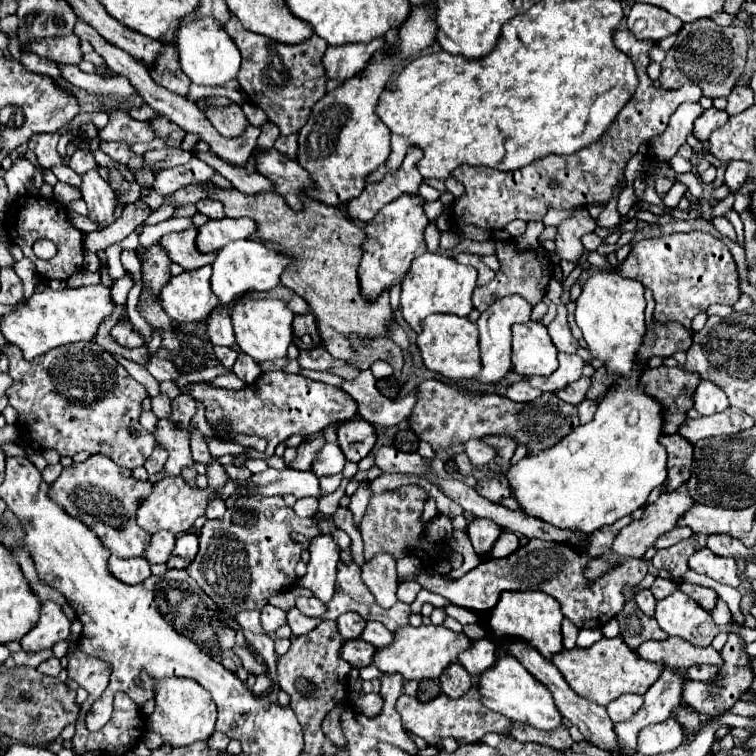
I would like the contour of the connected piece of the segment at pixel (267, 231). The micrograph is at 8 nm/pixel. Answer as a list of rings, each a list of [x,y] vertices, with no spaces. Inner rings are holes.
[[[216,188],[210,192],[210,198],[224,204],[228,218],[248,216],[256,220],[258,230],[252,240],[260,240],[268,248],[276,248],[298,258],[294,268],[288,268],[282,274],[282,284],[286,288],[292,288],[310,304],[310,310],[318,322],[322,342],[332,356],[350,360],[356,352],[350,342],[352,336],[374,340],[388,334],[388,326],[390,322],[394,322],[388,290],[384,290],[376,300],[364,300],[358,284],[358,264],[362,260],[362,244],[366,242],[366,232],[362,232],[362,228],[356,226],[354,220],[344,216],[340,208],[306,198],[304,210],[296,212],[276,192],[246,196],[238,190],[228,192]]]

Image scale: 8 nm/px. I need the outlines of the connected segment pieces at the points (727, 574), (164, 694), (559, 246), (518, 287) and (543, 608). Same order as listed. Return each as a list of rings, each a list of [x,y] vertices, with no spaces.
[[[702,548],[694,556],[690,556],[688,566],[690,566],[690,570],[694,570],[698,574],[706,574],[712,580],[722,582],[722,584],[728,584],[732,588],[738,588],[744,582],[742,572],[738,570],[734,558],[718,556],[714,552],[710,552],[708,548]]]
[[[164,678],[156,682],[156,710],[148,716],[148,730],[162,736],[166,744],[188,746],[198,740],[208,740],[214,732],[216,704],[198,682],[190,678]]]
[[[578,210],[570,220],[562,222],[558,226],[558,236],[556,236],[556,254],[560,256],[560,260],[578,262],[584,256],[582,236],[594,232],[594,228],[596,222],[590,218],[586,210]]]
[[[498,240],[496,242],[496,256],[500,260],[500,270],[496,272],[496,278],[490,284],[474,290],[474,296],[472,296],[474,308],[484,312],[496,298],[502,298],[502,296],[508,296],[508,294],[520,294],[532,306],[536,306],[544,298],[546,286],[548,286],[550,278],[553,277],[552,262],[550,258],[545,257],[545,251],[526,250],[526,252],[516,252],[514,246],[512,246],[512,240]]]
[[[502,592],[500,602],[490,610],[490,638],[500,650],[500,642],[518,640],[526,646],[538,650],[546,660],[550,660],[556,652],[564,650],[562,644],[562,612],[558,600],[546,596],[544,592]]]

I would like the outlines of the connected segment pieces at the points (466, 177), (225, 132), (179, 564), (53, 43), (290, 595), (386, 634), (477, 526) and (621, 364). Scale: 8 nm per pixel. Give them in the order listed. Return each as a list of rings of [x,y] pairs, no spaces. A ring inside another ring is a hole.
[[[616,30],[614,44],[632,58],[636,66],[636,74],[640,86],[632,100],[624,106],[618,114],[614,124],[604,132],[604,136],[582,148],[578,154],[570,156],[546,156],[534,160],[532,164],[514,170],[514,172],[498,172],[496,168],[486,166],[462,166],[452,172],[452,178],[464,184],[464,194],[452,202],[450,216],[454,224],[460,226],[474,226],[488,234],[504,228],[508,222],[520,220],[542,220],[546,210],[552,206],[556,210],[562,208],[576,208],[576,206],[590,206],[590,204],[608,204],[618,190],[618,184],[624,180],[624,168],[632,156],[638,154],[642,144],[650,144],[656,136],[666,130],[670,116],[676,108],[684,102],[698,102],[702,98],[702,90],[696,84],[686,84],[674,92],[664,88],[654,88],[646,68],[650,64],[650,50],[656,46],[654,40],[638,40],[628,30]],[[556,180],[558,186],[550,186]]]
[[[204,98],[196,100],[198,108],[206,114],[206,118],[212,122],[212,126],[222,134],[222,136],[228,136],[228,138],[238,138],[246,132],[246,128],[250,126],[248,124],[248,118],[246,114],[242,112],[240,106],[236,104],[230,104],[230,106],[224,106],[224,108],[206,108],[204,106]]]
[[[186,532],[178,536],[176,548],[172,552],[172,558],[168,560],[170,568],[186,568],[194,556],[198,554],[198,536],[194,532]]]
[[[76,34],[60,36],[60,38],[42,38],[32,42],[32,52],[56,62],[56,64],[72,64],[78,66],[82,62],[80,38]]]
[[[296,587],[292,590],[280,592],[274,596],[271,596],[268,603],[281,608],[285,612],[288,612],[295,606],[295,601],[299,596],[312,597],[313,594],[306,588]]]
[[[368,622],[360,638],[376,648],[386,648],[394,642],[394,634],[384,624],[378,624],[378,622]]]
[[[474,518],[474,522],[468,526],[468,536],[476,554],[490,552],[500,532],[502,532],[502,526],[494,524],[494,520],[488,520],[488,518]]]
[[[598,272],[584,282],[582,294],[576,300],[576,324],[584,334],[590,354],[602,360],[610,376],[616,380],[606,390],[594,418],[588,424],[578,426],[556,446],[536,456],[526,456],[516,466],[510,466],[506,478],[514,498],[526,514],[542,518],[564,530],[578,528],[590,534],[642,508],[648,494],[664,484],[668,476],[666,448],[658,444],[662,436],[662,404],[658,404],[654,396],[646,396],[646,392],[638,392],[638,380],[644,372],[644,364],[638,360],[638,348],[644,344],[646,336],[644,310],[644,286],[638,280],[628,280],[614,272]]]

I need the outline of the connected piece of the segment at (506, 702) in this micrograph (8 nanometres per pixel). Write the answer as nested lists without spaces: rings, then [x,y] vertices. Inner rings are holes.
[[[500,654],[496,664],[478,678],[478,686],[482,692],[484,706],[504,714],[514,722],[524,722],[528,726],[534,726],[538,730],[548,730],[548,732],[562,726],[564,716],[558,712],[548,688],[542,682],[534,680],[534,676],[530,676],[530,672],[526,672],[526,668],[518,664],[518,660],[514,660],[514,656],[510,654]]]

